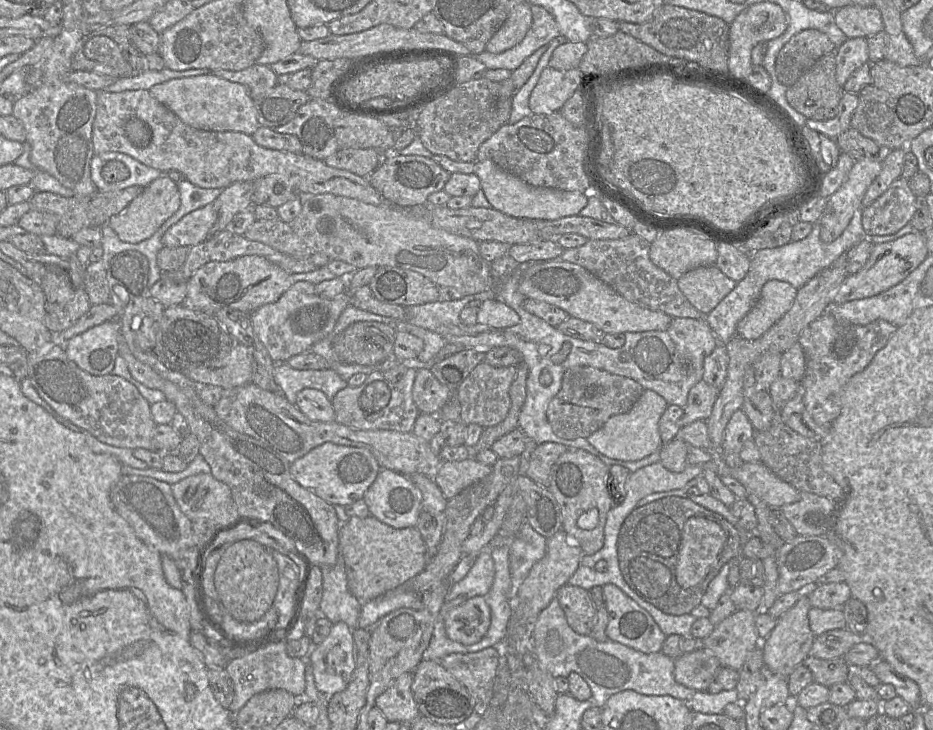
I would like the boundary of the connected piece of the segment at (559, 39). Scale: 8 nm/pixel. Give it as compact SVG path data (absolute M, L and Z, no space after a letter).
M559 35L548 44L547 50L541 56L532 75L529 77L527 82L514 93L512 97L511 113L507 123L514 124L520 121L522 118L532 114L532 111L529 108L530 94L536 86L542 71L546 67L549 67L549 61L555 48L563 43L566 43L567 41L568 40L566 37Z

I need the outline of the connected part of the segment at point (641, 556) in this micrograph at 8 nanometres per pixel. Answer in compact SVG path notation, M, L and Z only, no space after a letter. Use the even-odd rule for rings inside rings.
M668 496L643 506L637 506L624 520L617 542L620 571L628 586L643 600L662 612L680 616L690 614L701 604L709 583L721 568L732 559L740 559L740 534L734 525L721 515L708 510L687 497ZM690 517L703 517L718 523L726 533L726 543L719 559L707 575L695 586L682 588L676 580L676 565L682 547L684 524Z

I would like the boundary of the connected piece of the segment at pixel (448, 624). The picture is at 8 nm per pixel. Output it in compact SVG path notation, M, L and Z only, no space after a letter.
M474 596L447 612L444 627L449 639L472 645L484 637L490 621L491 611L485 597Z

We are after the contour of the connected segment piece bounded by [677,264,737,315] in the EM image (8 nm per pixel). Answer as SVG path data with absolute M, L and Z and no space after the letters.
M715 264L690 270L677 282L681 292L703 315L713 310L737 283Z

